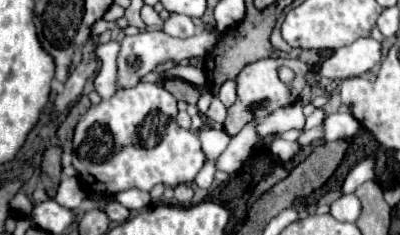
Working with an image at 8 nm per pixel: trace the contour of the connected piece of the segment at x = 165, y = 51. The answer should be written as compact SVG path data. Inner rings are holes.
M211 28L211 30L199 30L199 36L191 36L187 40L181 40L181 38L173 38L173 36L167 36L165 32L139 32L137 36L125 36L123 42L121 42L121 52L117 56L117 84L121 88L135 88L137 84L141 84L143 76L147 76L149 72L153 72L159 64L163 62L171 62L171 60L185 60L185 58L191 58L191 56L205 56L209 54L217 40L219 40L221 32L217 28Z

